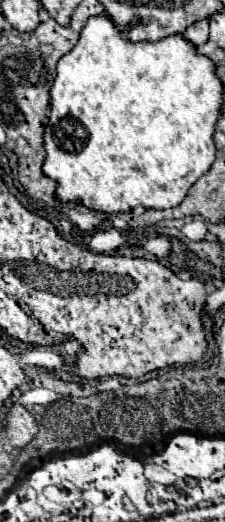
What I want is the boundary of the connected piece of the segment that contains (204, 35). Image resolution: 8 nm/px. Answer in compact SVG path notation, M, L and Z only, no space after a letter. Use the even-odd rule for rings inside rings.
M200 19L200 21L196 21L196 23L192 23L186 31L184 31L184 35L186 35L186 39L190 39L194 45L204 45L206 41L208 41L208 19Z

